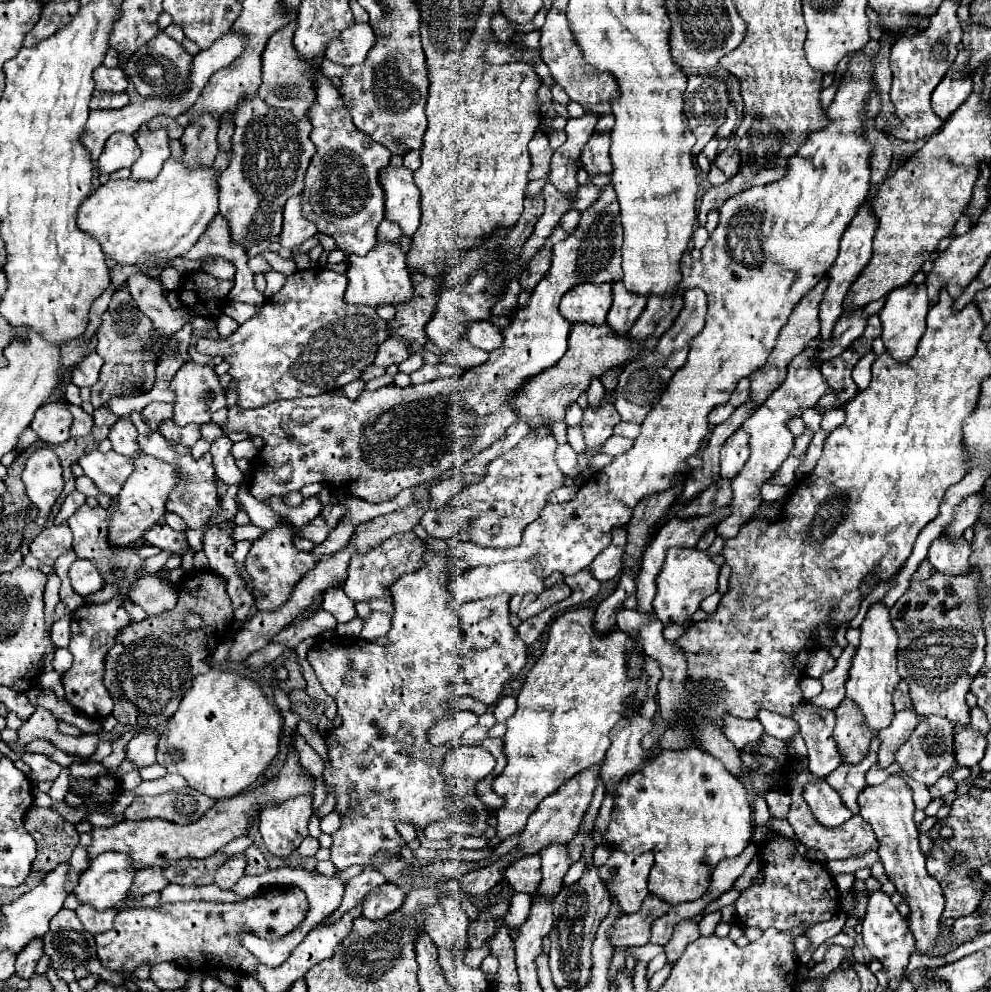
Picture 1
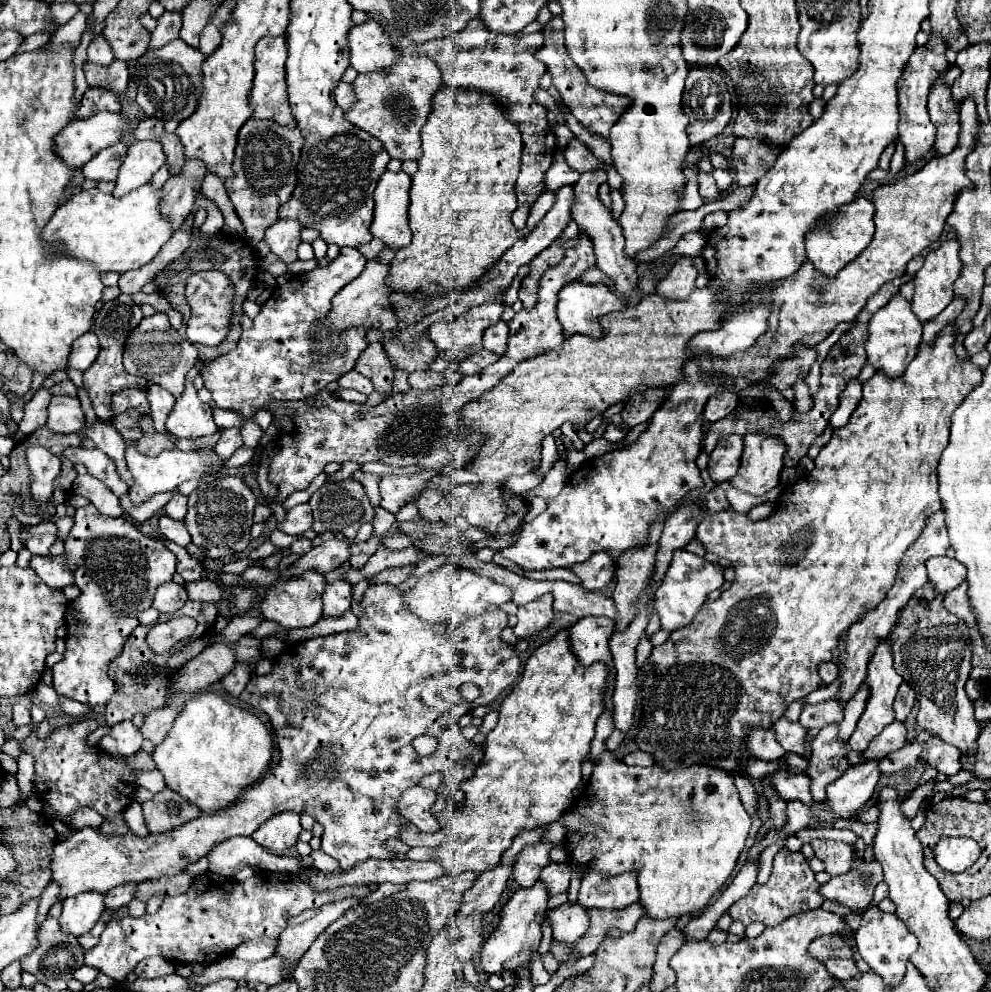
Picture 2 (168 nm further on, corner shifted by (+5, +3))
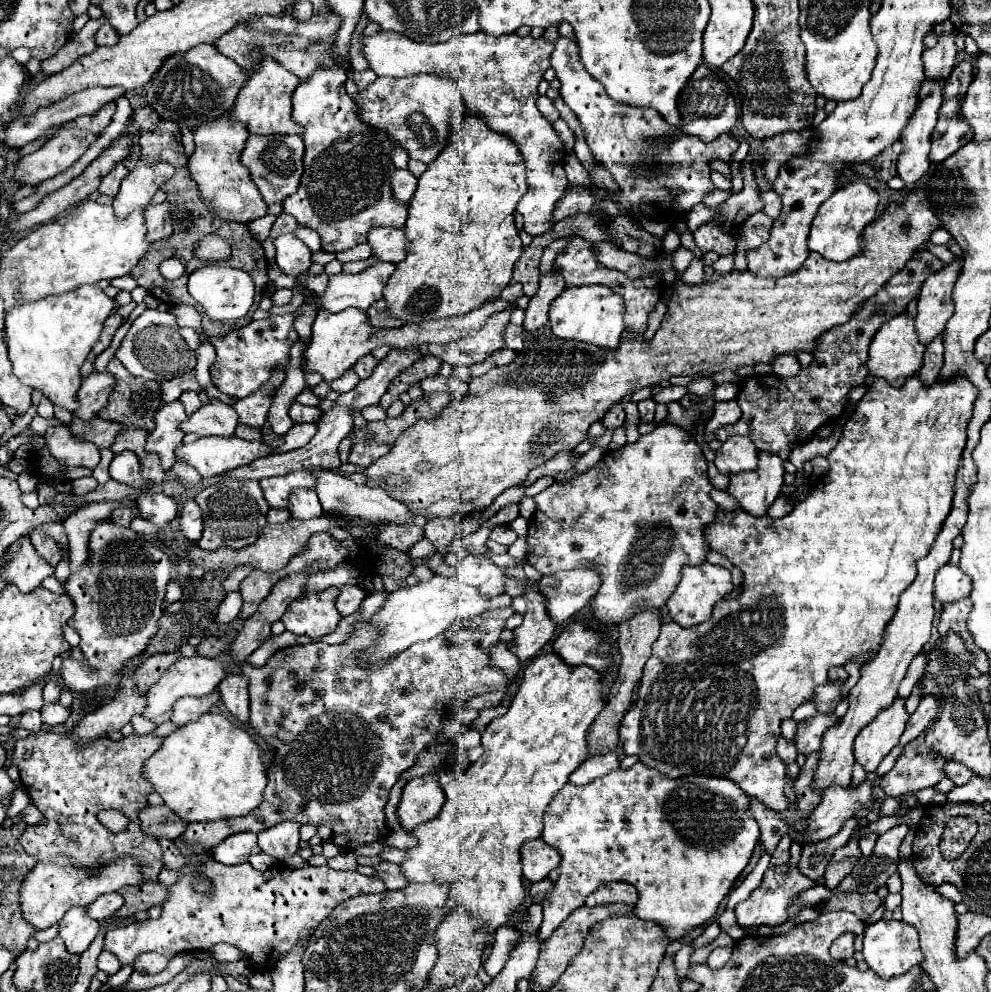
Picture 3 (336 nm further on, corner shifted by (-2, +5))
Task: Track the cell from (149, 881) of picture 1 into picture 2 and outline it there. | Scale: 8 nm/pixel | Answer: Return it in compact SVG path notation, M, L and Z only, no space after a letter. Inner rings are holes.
M123 884L121 888L113 888L105 894L103 898L103 904L105 904L105 910L117 910L117 908L123 908L131 902L133 898L133 892L135 892L135 884Z

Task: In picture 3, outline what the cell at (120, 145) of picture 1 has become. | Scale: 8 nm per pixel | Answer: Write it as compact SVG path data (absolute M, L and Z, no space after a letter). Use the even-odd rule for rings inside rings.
M118 162L116 166L114 166L114 170L112 172L108 172L104 178L102 178L102 182L100 182L100 194L110 194L110 196L116 196L118 194L118 188L120 188L120 182L122 182L122 178L128 174L128 168L122 164L122 162Z

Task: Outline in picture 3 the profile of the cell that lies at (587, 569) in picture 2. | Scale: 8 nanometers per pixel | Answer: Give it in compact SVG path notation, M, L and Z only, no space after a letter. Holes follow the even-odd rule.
M574 568L542 576L540 592L548 598L548 614L556 624L584 608L600 588L600 574L592 568Z

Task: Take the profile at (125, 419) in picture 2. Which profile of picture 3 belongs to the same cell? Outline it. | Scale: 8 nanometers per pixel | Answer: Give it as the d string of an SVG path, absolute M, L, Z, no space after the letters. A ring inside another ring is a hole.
M74 418L70 422L70 430L76 438L80 440L88 440L92 444L96 444L98 448L110 448L112 442L116 440L116 434L122 432L122 428L118 426L118 422L110 422L110 420L102 420L102 418L92 418L90 422L82 422L78 418Z

